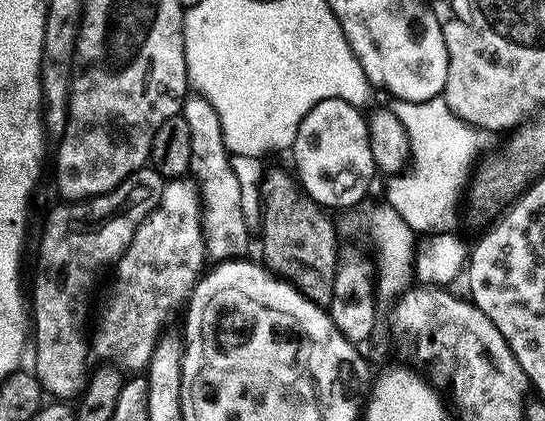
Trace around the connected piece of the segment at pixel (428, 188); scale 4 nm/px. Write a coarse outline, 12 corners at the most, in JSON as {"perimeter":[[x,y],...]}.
{"perimeter":[[442,97],[395,100],[408,171],[385,204],[415,235],[457,230],[491,134]]}

